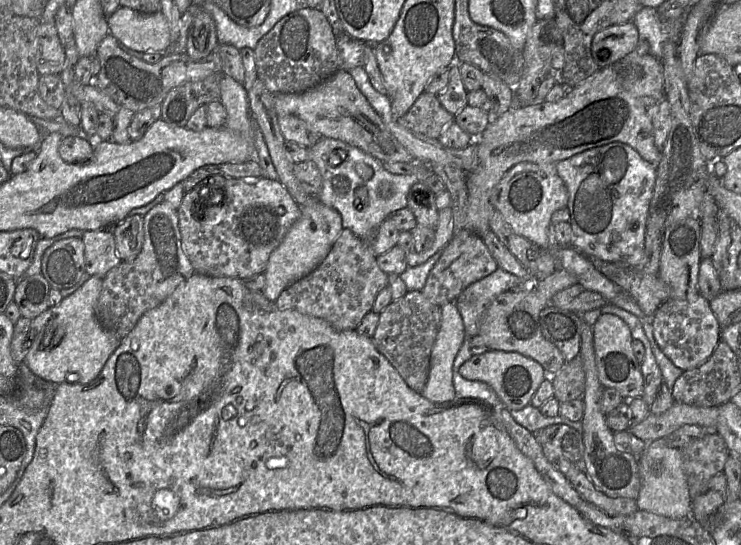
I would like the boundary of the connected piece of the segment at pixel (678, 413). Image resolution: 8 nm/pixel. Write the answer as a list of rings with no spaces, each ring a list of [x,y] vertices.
[[[674,402],[664,413],[649,414],[639,424],[629,427],[629,432],[645,443],[665,438],[684,425],[707,428],[708,434],[716,432],[719,406],[701,407]]]

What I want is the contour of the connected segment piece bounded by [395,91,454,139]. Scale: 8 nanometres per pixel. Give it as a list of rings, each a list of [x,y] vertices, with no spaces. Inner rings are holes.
[[[424,91],[406,114],[395,118],[408,130],[437,139],[454,116],[441,105],[437,95]]]

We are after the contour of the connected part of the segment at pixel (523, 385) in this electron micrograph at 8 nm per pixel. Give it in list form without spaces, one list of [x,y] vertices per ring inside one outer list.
[[[488,350],[480,355],[472,355],[459,368],[459,374],[467,380],[481,381],[489,385],[501,405],[509,411],[521,410],[527,406],[541,382],[548,376],[545,369],[535,360],[517,352]]]

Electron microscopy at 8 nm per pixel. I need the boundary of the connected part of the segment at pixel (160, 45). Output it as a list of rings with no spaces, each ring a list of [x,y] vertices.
[[[119,7],[107,24],[110,34],[129,49],[162,54],[171,49],[170,28],[161,11],[145,14]]]

